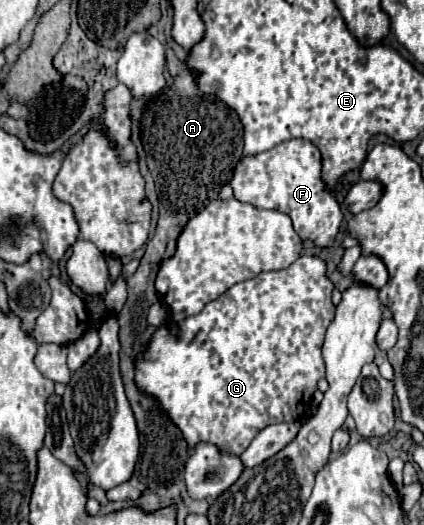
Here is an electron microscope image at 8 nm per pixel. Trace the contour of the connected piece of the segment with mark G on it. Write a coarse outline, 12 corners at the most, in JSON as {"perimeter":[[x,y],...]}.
{"perimeter":[[326,263],[236,283],[134,363],[190,451],[242,455],[324,377]]}

